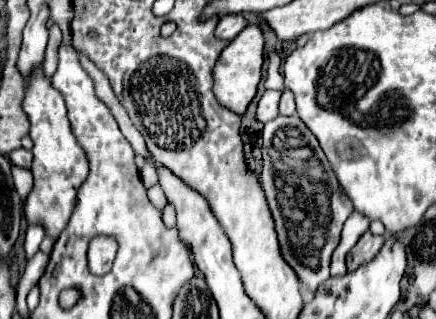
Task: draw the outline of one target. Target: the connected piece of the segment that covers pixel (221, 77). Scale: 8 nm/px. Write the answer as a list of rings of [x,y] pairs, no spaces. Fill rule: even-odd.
[[[251,24],[221,52],[219,64],[215,66],[215,96],[225,108],[237,112],[239,116],[245,114],[247,106],[257,94],[257,86],[261,82],[261,72],[265,62],[263,48],[265,48],[265,38],[261,28],[257,24]]]

